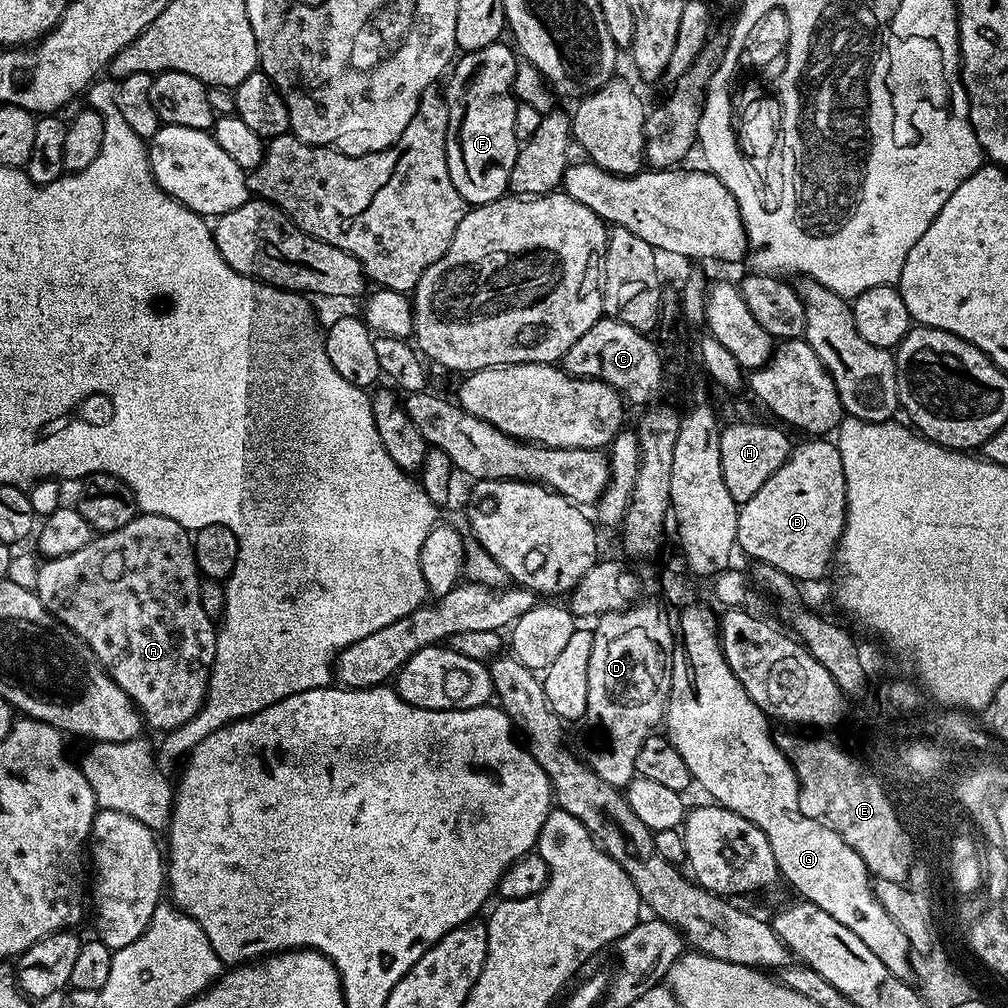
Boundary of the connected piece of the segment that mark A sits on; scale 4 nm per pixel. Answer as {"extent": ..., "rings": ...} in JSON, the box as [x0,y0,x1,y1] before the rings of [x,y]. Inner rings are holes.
{"extent":[35,514,218,734],"rings":[[[137,514],[130,522],[126,522],[126,526],[113,532],[97,535],[89,544],[82,546],[82,550],[74,550],[74,554],[44,560],[37,570],[38,580],[35,593],[46,606],[46,610],[55,620],[62,622],[74,634],[78,634],[78,638],[82,638],[82,642],[86,642],[86,646],[90,646],[90,650],[99,660],[100,665],[111,674],[118,687],[135,702],[136,709],[140,711],[145,725],[149,729],[157,728],[160,734],[172,732],[178,726],[190,722],[190,718],[194,718],[194,714],[198,714],[198,710],[204,705],[204,700],[208,696],[208,683],[216,657],[218,628],[214,620],[206,616],[200,605],[199,590],[202,577],[200,569],[196,566],[196,555],[192,542],[193,537],[188,529],[178,526],[178,522],[174,522],[174,518]]]}

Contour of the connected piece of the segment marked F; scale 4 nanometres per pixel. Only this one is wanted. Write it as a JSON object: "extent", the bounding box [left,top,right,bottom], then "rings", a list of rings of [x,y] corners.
{"extent":[446,42,522,206],"rings":[[[497,42],[482,46],[482,50],[463,53],[451,65],[447,77],[446,162],[450,179],[468,206],[489,204],[508,192],[510,170],[514,170],[516,156],[522,147],[514,134],[518,101],[512,90],[518,56],[511,43],[504,43]]]}

